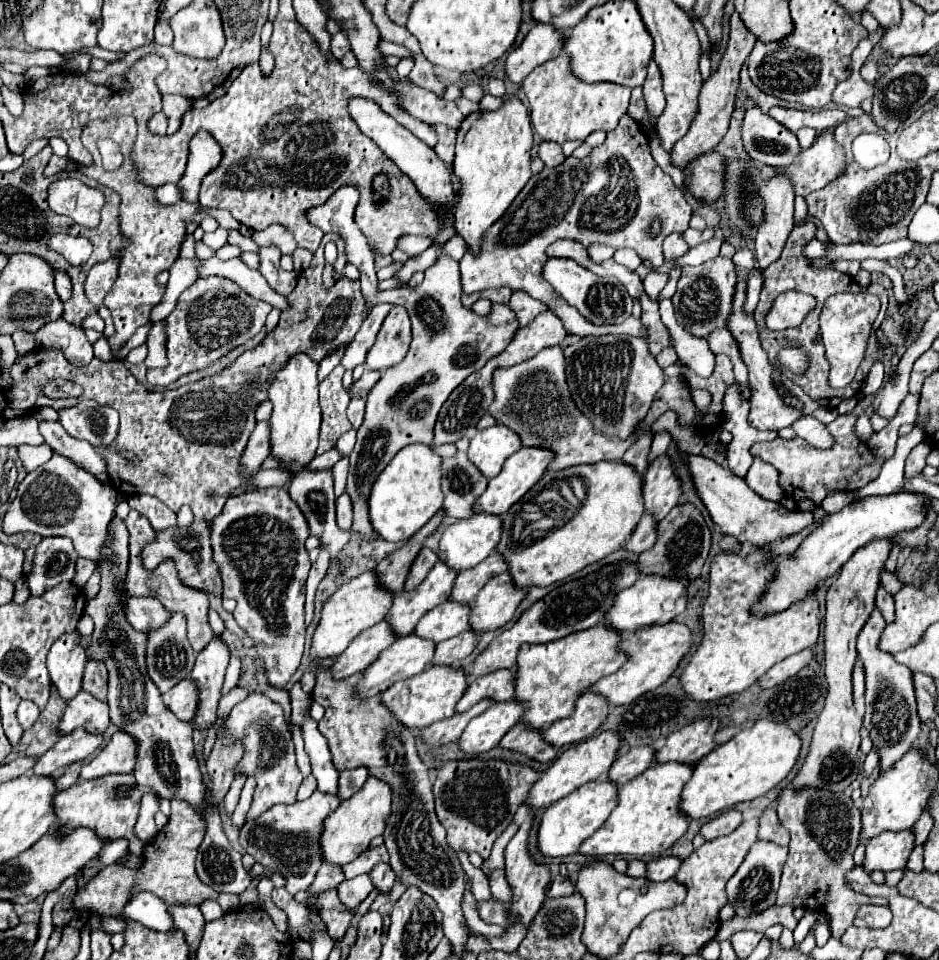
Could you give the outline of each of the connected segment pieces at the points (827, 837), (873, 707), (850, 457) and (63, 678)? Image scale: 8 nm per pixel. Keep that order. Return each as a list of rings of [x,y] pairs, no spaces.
[[[791,787],[783,789],[777,815],[781,825],[791,833],[791,843],[789,843],[789,857],[781,875],[781,887],[777,891],[777,905],[793,905],[793,907],[807,907],[815,911],[823,911],[829,917],[829,927],[831,927],[831,937],[841,937],[847,927],[851,927],[853,917],[857,909],[865,903],[883,903],[887,905],[885,899],[881,897],[867,897],[857,891],[853,891],[847,883],[847,873],[855,867],[853,863],[853,851],[859,845],[859,833],[861,833],[861,811],[855,807],[849,795],[845,793],[829,793],[821,789],[805,789],[795,793]]]
[[[875,609],[861,629],[861,635],[857,637],[857,651],[859,657],[863,659],[865,665],[865,679],[867,679],[867,689],[865,689],[865,705],[867,713],[863,719],[865,729],[869,729],[869,737],[875,745],[875,751],[879,753],[879,771],[887,771],[901,759],[917,739],[921,731],[921,719],[917,717],[917,705],[915,705],[915,693],[913,693],[913,681],[911,681],[911,671],[897,663],[893,655],[881,651],[877,647],[877,639],[881,639],[881,631],[885,629],[885,619],[883,615]]]
[[[852,397],[843,400],[837,406],[839,417],[833,423],[827,425],[834,443],[833,447],[829,447],[829,449],[817,449],[801,437],[793,437],[793,439],[777,437],[777,439],[767,441],[767,443],[755,443],[751,447],[751,453],[765,459],[773,467],[777,467],[777,471],[781,475],[781,487],[785,489],[785,495],[795,499],[795,501],[811,497],[815,503],[821,503],[821,499],[829,491],[855,491],[855,489],[861,489],[871,479],[875,479],[879,475],[883,459],[875,457],[867,449],[867,445],[857,439],[857,435],[855,435],[853,425],[857,421],[857,415],[851,415],[850,412],[856,405],[857,399]]]
[[[71,631],[61,635],[53,643],[47,655],[47,669],[51,681],[57,685],[59,695],[69,701],[73,699],[79,689],[81,689],[81,679],[83,679],[83,669],[87,663],[85,649],[79,645],[81,633]]]

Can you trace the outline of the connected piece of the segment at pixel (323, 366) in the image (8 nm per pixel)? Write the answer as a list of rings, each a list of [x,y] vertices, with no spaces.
[[[347,345],[341,347],[341,351],[335,351],[333,355],[327,355],[327,357],[319,363],[319,381],[323,381],[323,379],[333,371],[333,367],[337,365],[337,357],[341,357],[341,355],[345,353],[345,349],[347,349]]]

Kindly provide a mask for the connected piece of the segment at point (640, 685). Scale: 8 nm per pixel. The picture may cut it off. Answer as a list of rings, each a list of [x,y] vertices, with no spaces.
[[[665,623],[665,625],[655,625],[647,629],[639,629],[633,633],[623,633],[621,649],[629,655],[629,661],[613,675],[599,679],[589,691],[595,691],[603,695],[611,705],[625,705],[631,703],[635,697],[653,691],[653,687],[659,687],[673,675],[677,669],[679,661],[689,653],[693,643],[691,629],[683,623]]]

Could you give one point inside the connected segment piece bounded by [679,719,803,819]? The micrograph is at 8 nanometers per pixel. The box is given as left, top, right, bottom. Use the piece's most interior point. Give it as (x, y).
(755, 760)

